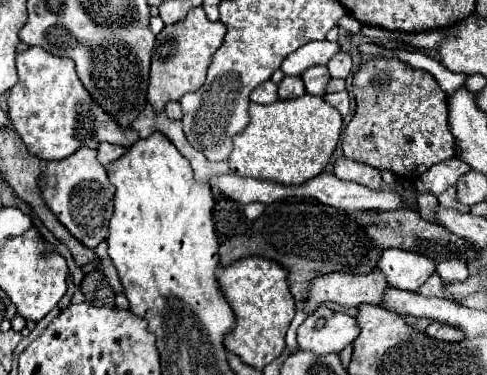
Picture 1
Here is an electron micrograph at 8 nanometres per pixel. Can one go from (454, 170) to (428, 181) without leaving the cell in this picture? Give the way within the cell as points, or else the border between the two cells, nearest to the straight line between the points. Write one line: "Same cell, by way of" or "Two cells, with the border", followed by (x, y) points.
Same cell, by way of (438, 172)

